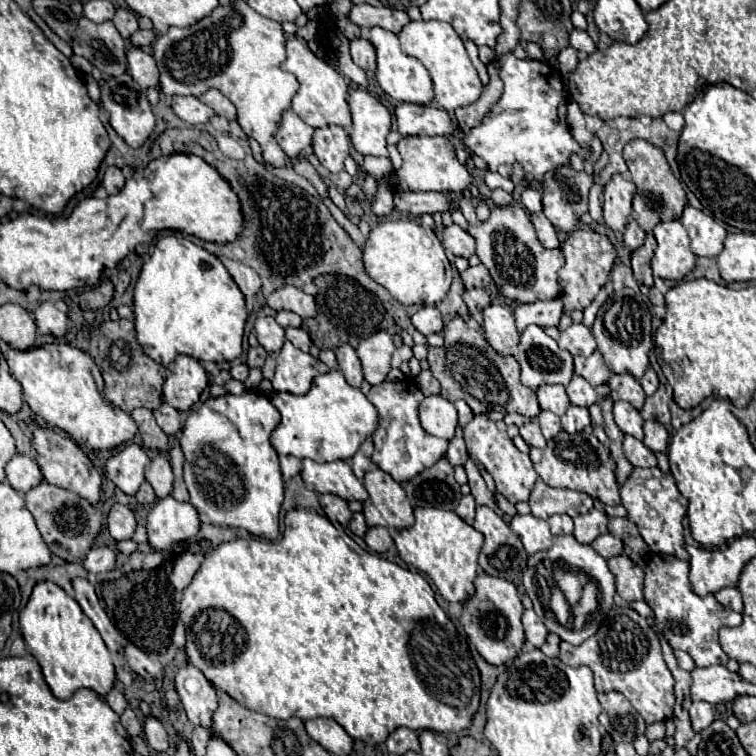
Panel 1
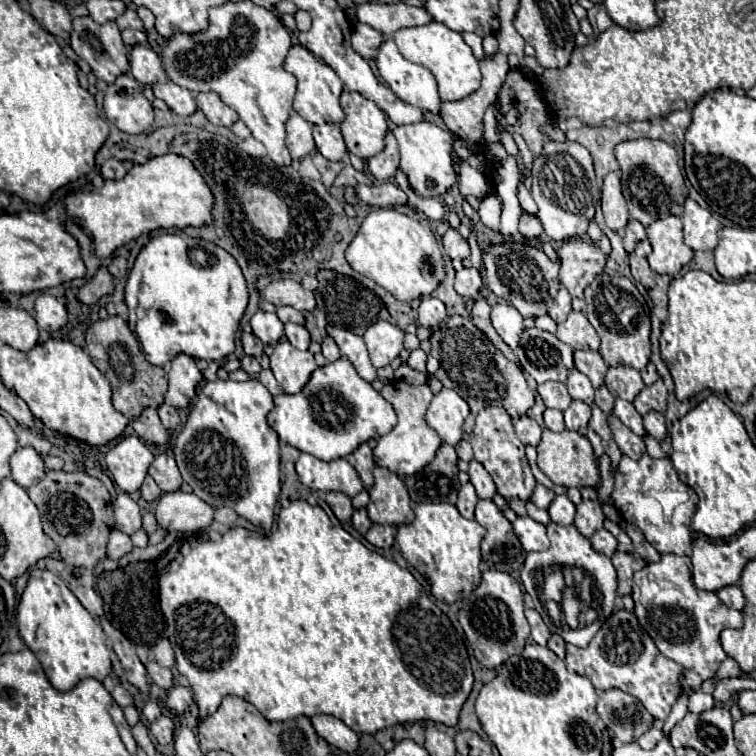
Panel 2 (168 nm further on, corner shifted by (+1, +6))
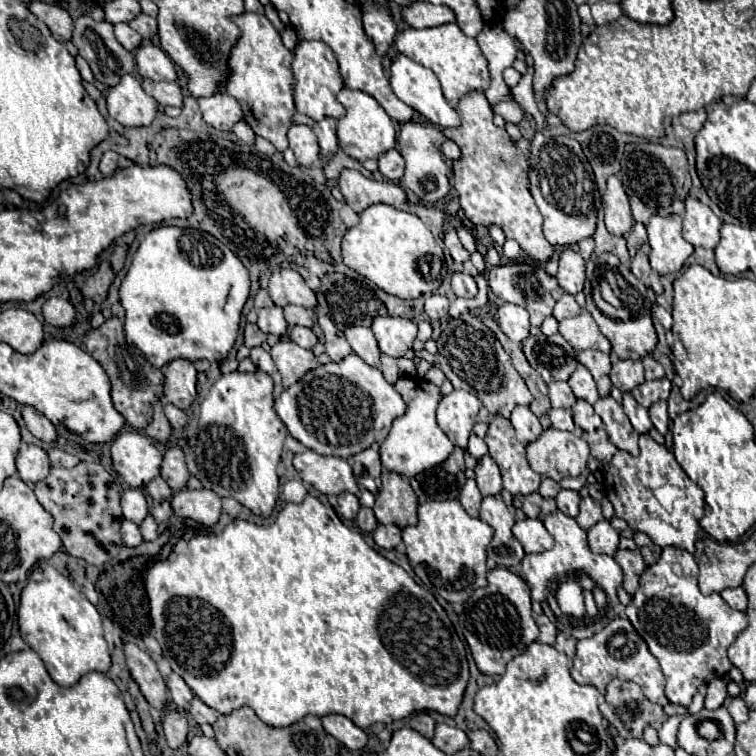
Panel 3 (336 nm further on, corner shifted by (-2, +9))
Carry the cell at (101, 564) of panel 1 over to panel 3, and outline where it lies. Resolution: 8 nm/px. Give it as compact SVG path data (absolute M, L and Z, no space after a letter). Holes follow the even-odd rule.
M123 520L123 524L121 524L121 536L123 536L125 546L139 546L143 542L141 532L139 532L139 526L135 522Z

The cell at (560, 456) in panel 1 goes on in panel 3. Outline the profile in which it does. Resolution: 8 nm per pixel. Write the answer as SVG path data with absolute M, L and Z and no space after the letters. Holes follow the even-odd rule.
M547 428L535 442L527 444L527 462L529 466L539 472L541 476L553 478L555 482L559 482L561 478L575 478L583 472L587 472L587 462L589 462L589 444L575 436L573 432L563 432L557 428Z

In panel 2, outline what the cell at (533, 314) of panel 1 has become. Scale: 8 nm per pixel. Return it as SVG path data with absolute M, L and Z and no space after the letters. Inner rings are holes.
M560 287L558 295L556 295L554 303L552 303L552 309L550 309L550 317L552 317L556 323L562 323L562 321L568 317L568 313L572 311L570 301L572 301L572 299L570 299L570 293L568 293L564 287Z

